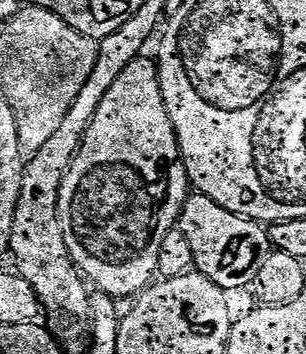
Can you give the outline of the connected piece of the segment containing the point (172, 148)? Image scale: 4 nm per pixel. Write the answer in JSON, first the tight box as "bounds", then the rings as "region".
{"bounds":[59,59,191,298],"region":[[[145,59],[131,62],[131,66],[115,78],[115,86],[107,90],[103,102],[99,102],[99,110],[95,110],[95,118],[59,190],[59,226],[63,230],[63,242],[67,242],[69,257],[94,289],[114,298],[136,297],[154,283],[161,247],[169,231],[178,227],[185,202],[191,195],[177,135],[163,102],[156,63]]]}

